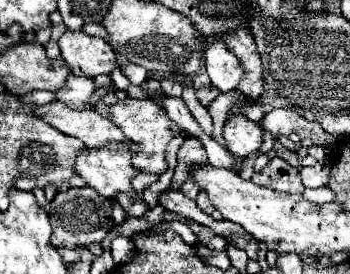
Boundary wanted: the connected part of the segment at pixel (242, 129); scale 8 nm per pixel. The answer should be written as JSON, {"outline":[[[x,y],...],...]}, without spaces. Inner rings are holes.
{"outline":[[[231,115],[225,123],[225,131],[223,137],[227,141],[227,149],[235,155],[235,157],[249,157],[251,153],[255,153],[261,143],[263,143],[263,129],[259,123],[249,121],[243,115]]]}

